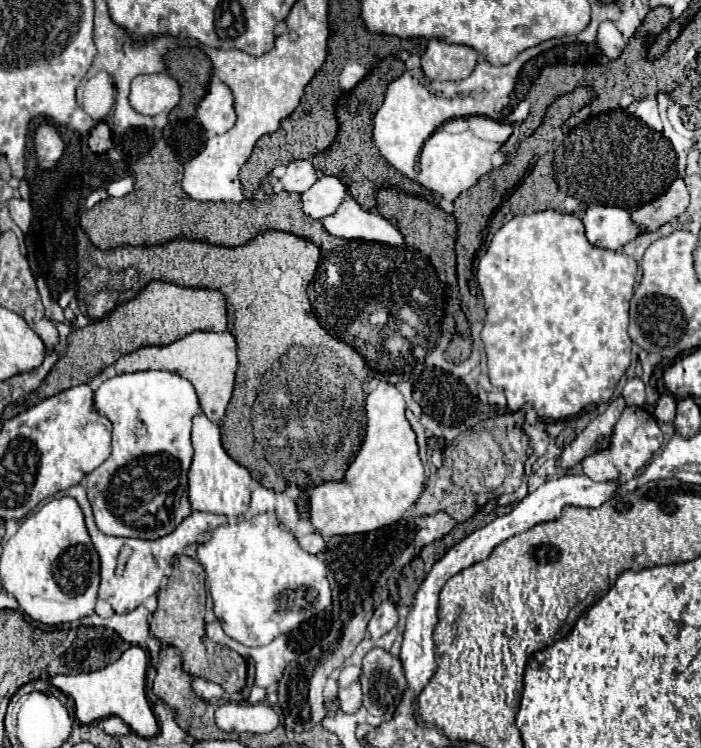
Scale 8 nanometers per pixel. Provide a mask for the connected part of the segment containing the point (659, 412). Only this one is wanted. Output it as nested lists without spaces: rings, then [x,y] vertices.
[[[663,393],[657,401],[657,405],[655,405],[653,417],[659,423],[671,423],[673,417],[675,417],[675,405],[677,405],[677,399],[671,397],[671,393]]]

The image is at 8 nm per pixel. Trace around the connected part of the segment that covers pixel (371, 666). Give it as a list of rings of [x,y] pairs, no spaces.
[[[371,649],[361,663],[363,707],[371,715],[387,715],[397,709],[405,691],[405,673],[397,657],[385,649]]]

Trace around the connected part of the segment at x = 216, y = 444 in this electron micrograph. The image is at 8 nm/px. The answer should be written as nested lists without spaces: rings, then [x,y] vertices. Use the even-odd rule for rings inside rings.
[[[197,413],[193,417],[191,443],[193,443],[193,461],[191,461],[191,467],[187,473],[191,509],[227,515],[227,517],[243,515],[247,511],[247,505],[249,505],[251,475],[245,467],[241,467],[235,459],[231,459],[227,455],[227,451],[223,449],[219,425],[209,421],[205,413]]]

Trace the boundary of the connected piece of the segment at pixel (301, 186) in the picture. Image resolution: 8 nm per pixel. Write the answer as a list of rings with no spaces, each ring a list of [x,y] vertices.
[[[291,161],[287,165],[279,165],[273,169],[271,175],[277,178],[273,185],[275,193],[283,190],[305,193],[317,181],[317,171],[309,161]]]

